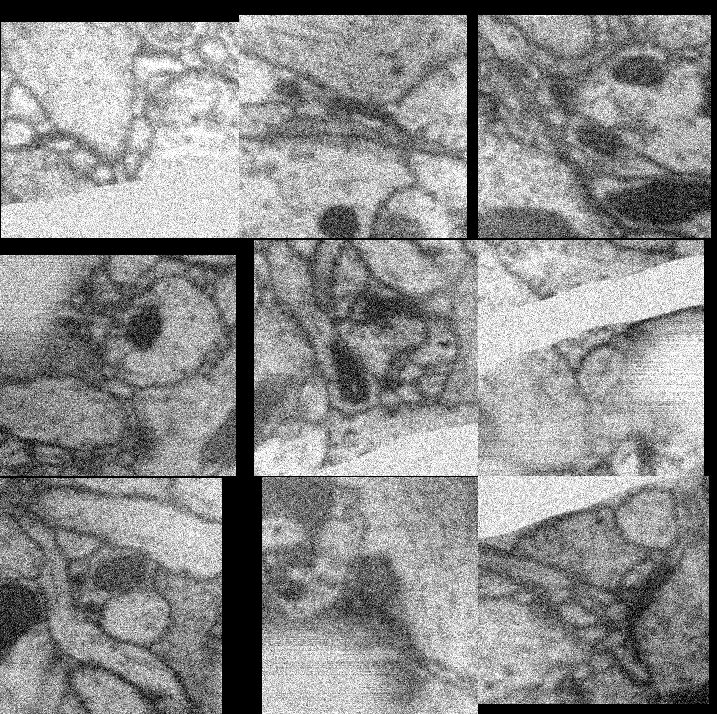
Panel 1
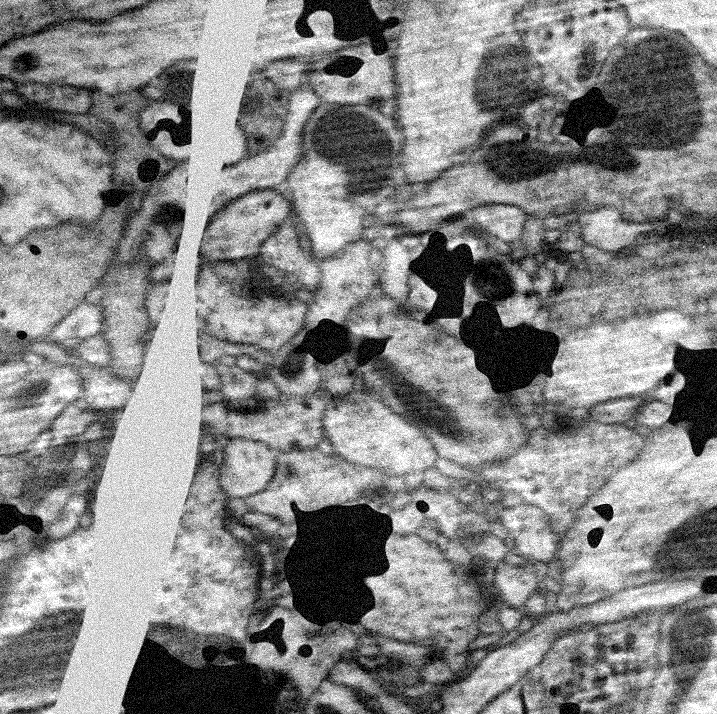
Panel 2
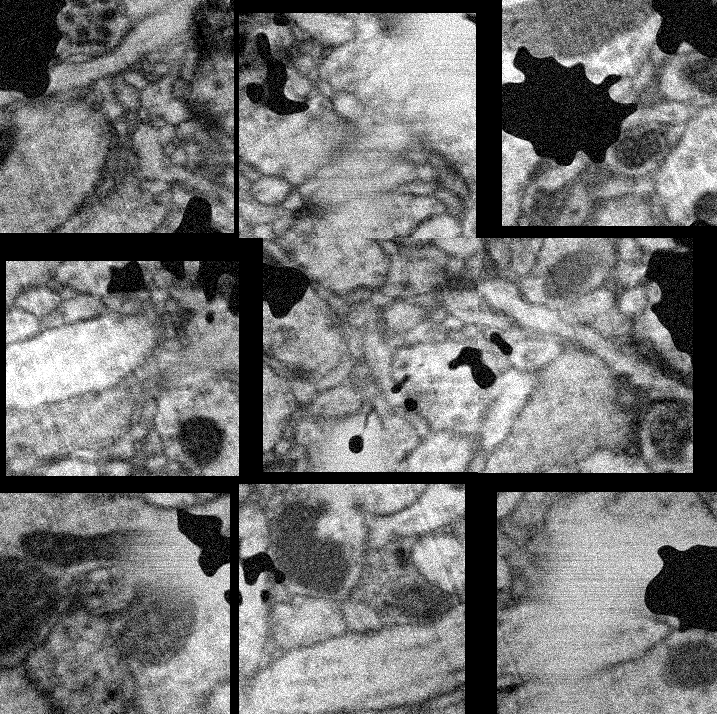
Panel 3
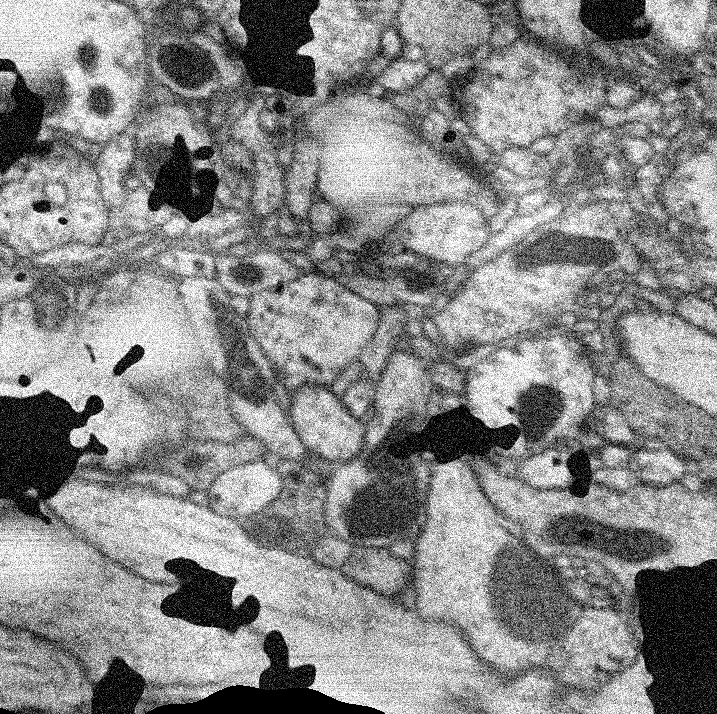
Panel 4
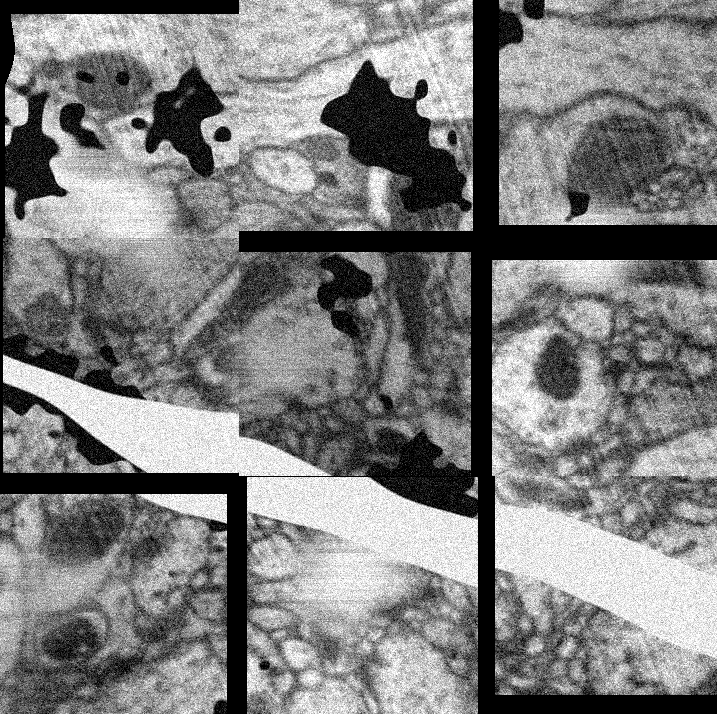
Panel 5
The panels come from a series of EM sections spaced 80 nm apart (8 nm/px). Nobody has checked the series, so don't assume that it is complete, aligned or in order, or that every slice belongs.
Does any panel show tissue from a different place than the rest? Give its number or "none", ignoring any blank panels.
none

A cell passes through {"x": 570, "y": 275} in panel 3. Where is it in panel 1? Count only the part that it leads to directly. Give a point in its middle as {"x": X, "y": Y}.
{"x": 554, "y": 22}

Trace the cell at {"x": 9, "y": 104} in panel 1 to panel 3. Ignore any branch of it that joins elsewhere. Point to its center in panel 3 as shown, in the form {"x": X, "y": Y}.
{"x": 531, "y": 355}

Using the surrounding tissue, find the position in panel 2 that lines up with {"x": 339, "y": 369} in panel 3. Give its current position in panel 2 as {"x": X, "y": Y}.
{"x": 358, "y": 317}

